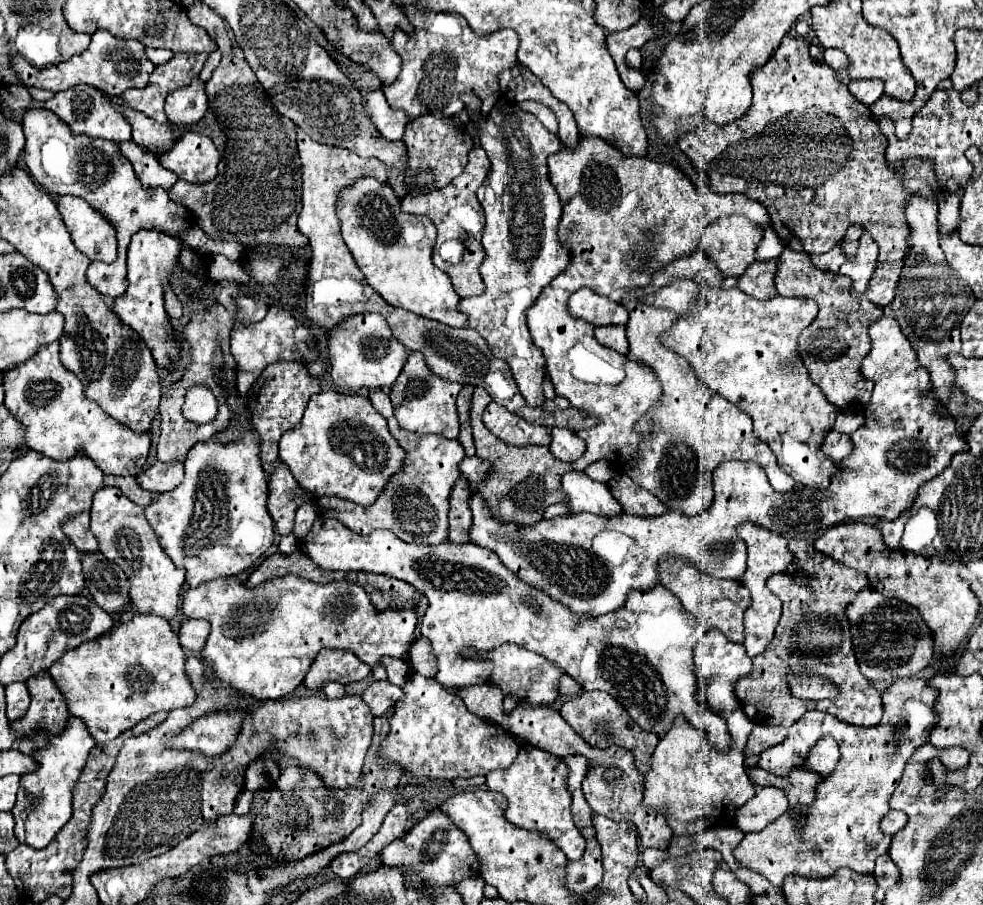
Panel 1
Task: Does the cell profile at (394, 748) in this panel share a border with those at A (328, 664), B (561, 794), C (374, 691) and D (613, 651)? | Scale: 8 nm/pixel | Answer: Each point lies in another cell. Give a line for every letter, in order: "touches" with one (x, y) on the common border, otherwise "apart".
A: apart
B: touches (507, 766)
C: touches (398, 701)
D: touches (443, 686)

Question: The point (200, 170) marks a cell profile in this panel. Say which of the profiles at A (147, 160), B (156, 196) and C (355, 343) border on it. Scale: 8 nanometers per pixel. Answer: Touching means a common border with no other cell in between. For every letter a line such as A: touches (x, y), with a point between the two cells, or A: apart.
A: touches (166, 168)
B: apart
C: apart

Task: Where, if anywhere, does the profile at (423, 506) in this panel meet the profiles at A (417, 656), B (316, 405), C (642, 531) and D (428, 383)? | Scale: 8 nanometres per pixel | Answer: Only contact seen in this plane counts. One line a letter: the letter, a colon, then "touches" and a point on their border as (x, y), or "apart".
A: apart
B: touches (388, 479)
C: touches (458, 466)
D: touches (412, 431)

